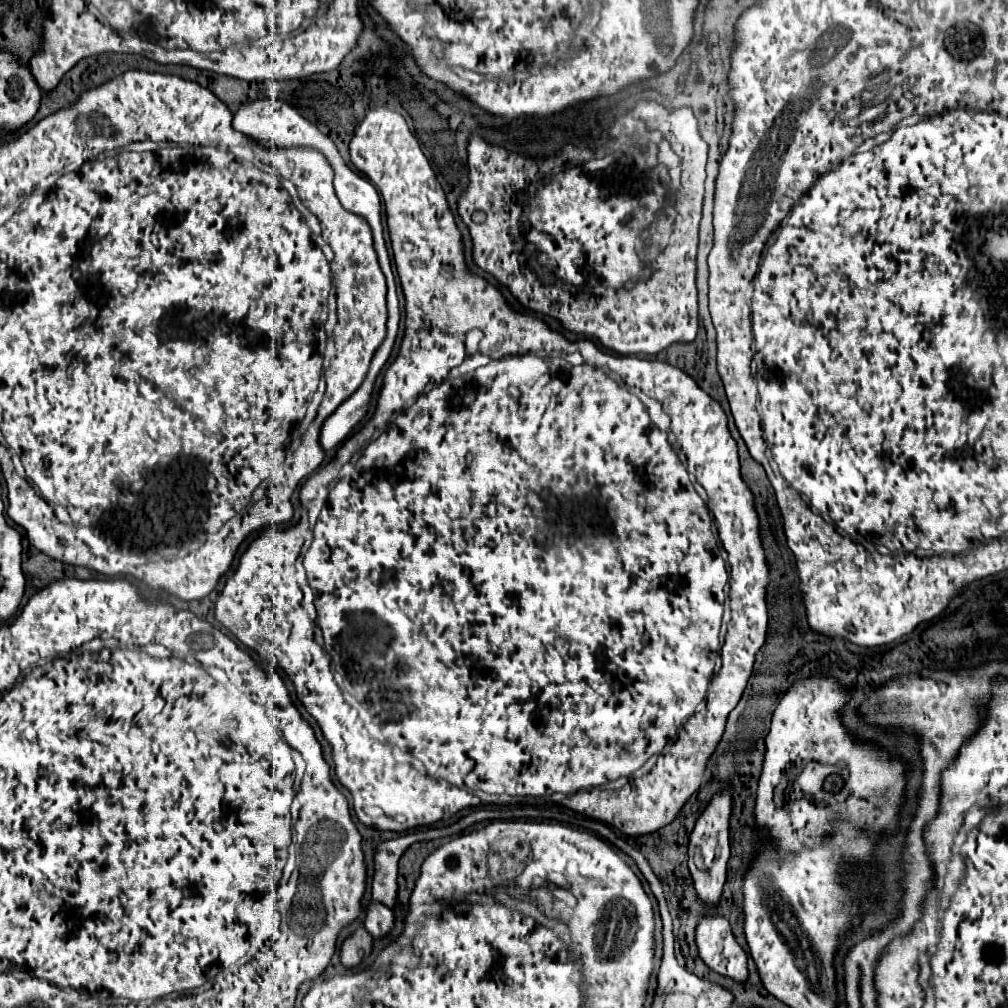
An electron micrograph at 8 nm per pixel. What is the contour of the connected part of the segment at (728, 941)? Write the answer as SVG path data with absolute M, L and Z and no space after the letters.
M706 915L696 927L696 945L702 961L716 973L738 983L748 981L748 957L736 943L730 923L724 917Z

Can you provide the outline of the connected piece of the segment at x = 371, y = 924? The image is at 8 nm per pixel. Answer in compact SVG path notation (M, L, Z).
M372 901L368 911L366 911L366 921L364 921L366 931L374 939L384 939L392 929L394 929L394 913L386 905Z

